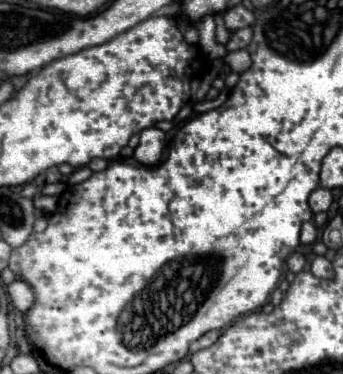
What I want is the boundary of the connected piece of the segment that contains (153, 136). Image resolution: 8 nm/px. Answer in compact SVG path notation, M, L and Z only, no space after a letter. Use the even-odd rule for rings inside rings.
M148 127L140 133L140 145L134 151L134 157L144 165L154 165L164 149L164 131L158 127Z

